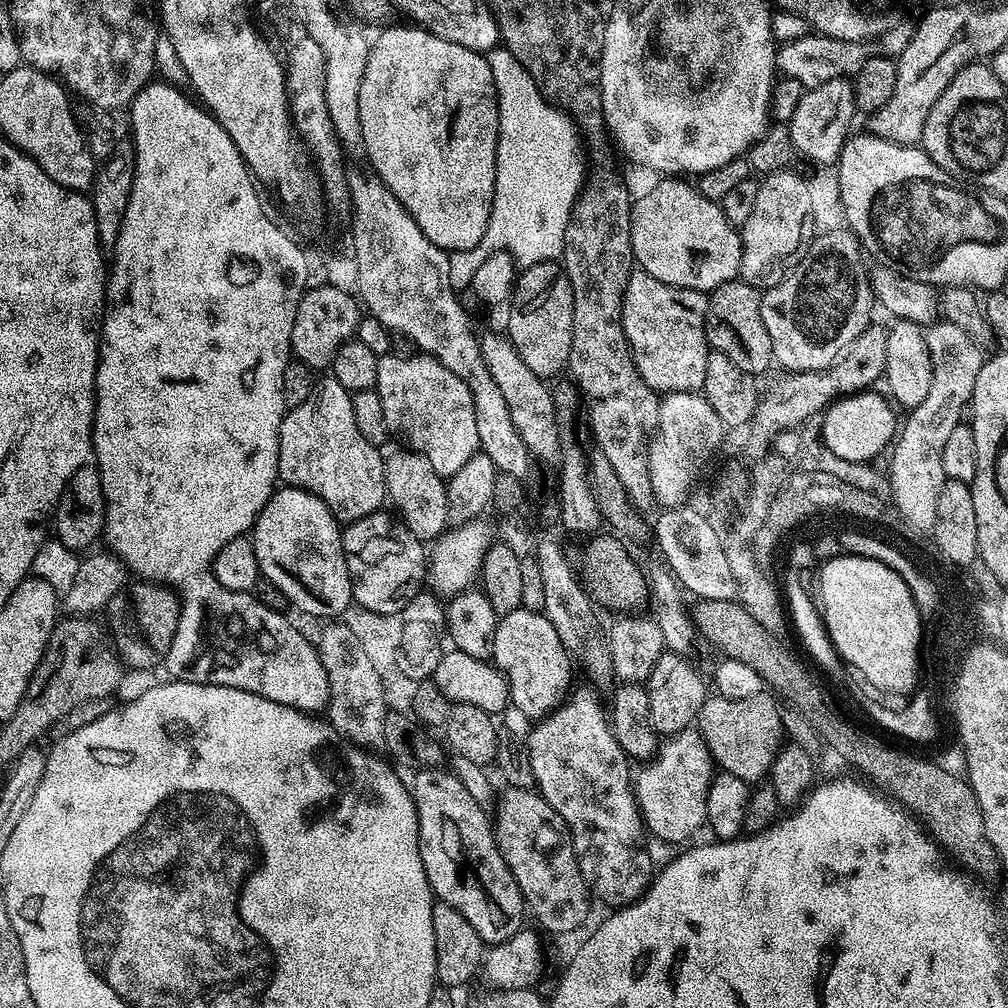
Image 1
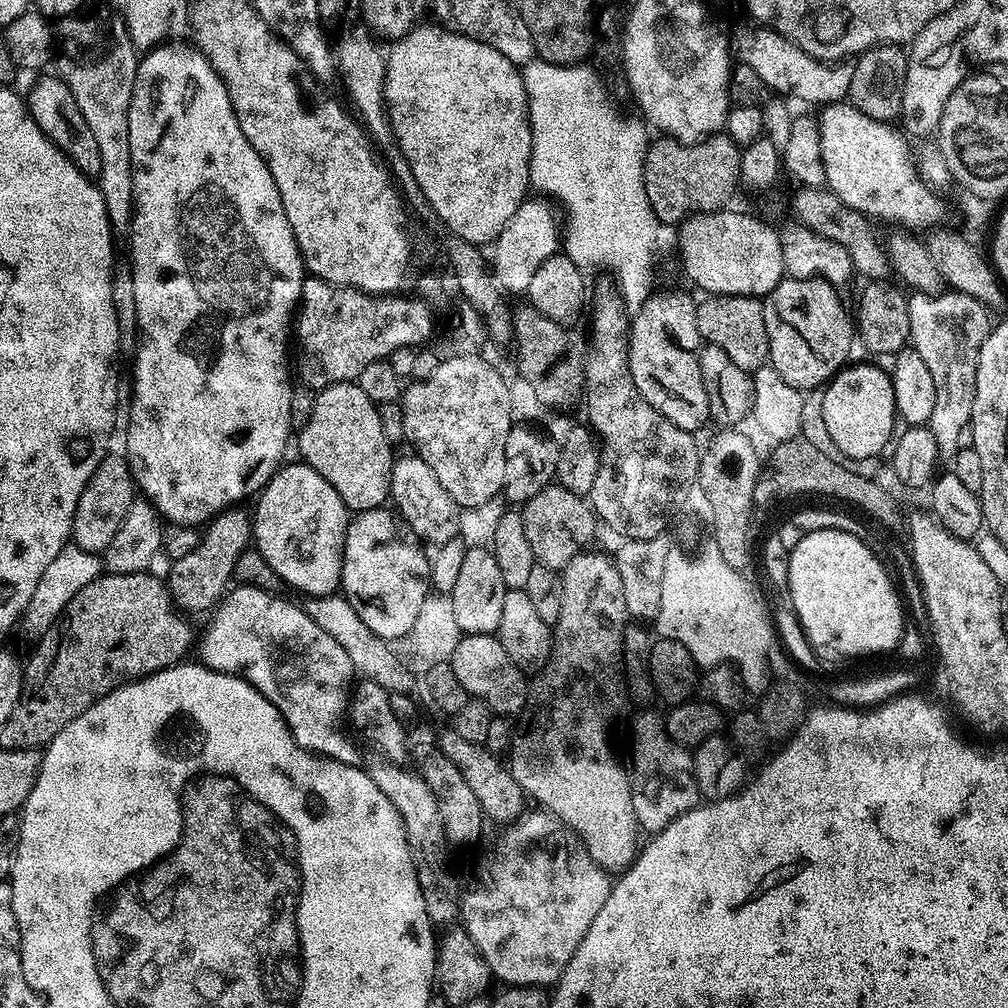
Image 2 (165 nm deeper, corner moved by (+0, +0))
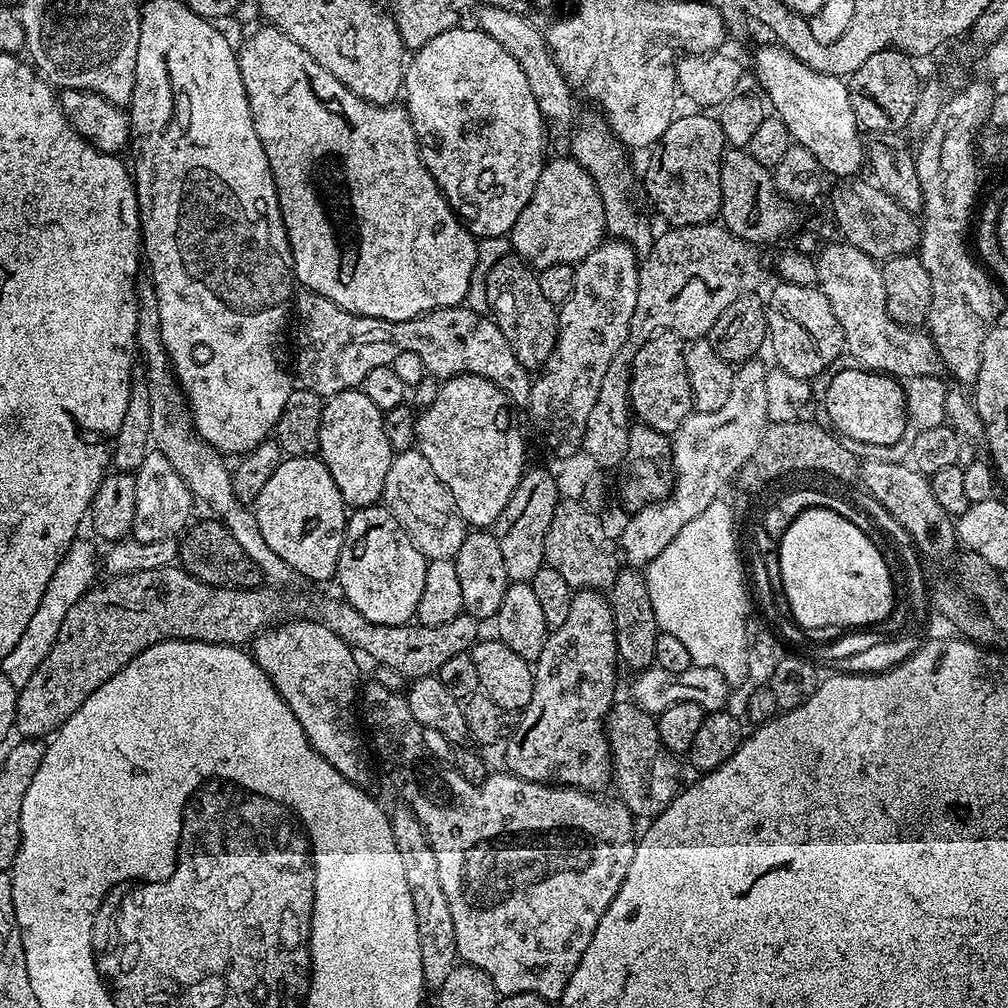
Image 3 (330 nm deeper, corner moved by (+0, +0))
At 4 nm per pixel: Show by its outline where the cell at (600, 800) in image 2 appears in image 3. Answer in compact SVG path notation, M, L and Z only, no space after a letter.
M582 588L573 595L570 615L562 626L551 629L542 654L534 661L534 694L524 709L522 722L511 729L508 749L504 752L507 771L513 776L595 793L609 787L612 775L612 751L608 745L606 721L616 696L616 631L609 597L595 588Z

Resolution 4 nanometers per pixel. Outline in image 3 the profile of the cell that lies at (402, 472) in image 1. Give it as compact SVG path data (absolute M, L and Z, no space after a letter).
M420 451L398 452L393 455L390 470L386 470L386 486L382 500L394 514L396 521L407 530L414 546L418 546L418 550L425 558L428 560L455 558L464 541L466 525L462 514L458 514L458 506L454 502L450 490L446 490L446 486L438 478L438 474L434 474L434 470L430 470L430 462L426 462L426 458Z

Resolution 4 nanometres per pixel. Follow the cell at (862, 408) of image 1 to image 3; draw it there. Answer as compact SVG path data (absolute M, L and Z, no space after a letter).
M862 367L842 370L823 389L822 396L828 407L828 416L832 419L831 427L841 437L849 436L850 439L857 440L857 445L873 443L874 446L890 446L904 438L909 431L901 381L883 372L870 372Z

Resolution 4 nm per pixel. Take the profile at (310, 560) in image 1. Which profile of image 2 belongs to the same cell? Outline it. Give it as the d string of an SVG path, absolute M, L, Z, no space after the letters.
M303 462L285 463L276 469L276 473L268 479L268 485L255 497L256 513L251 513L252 540L255 551L270 562L274 574L283 578L289 589L297 588L305 592L305 597L331 596L340 588L340 575L344 561L344 539L348 533L350 513L342 502L338 490Z

